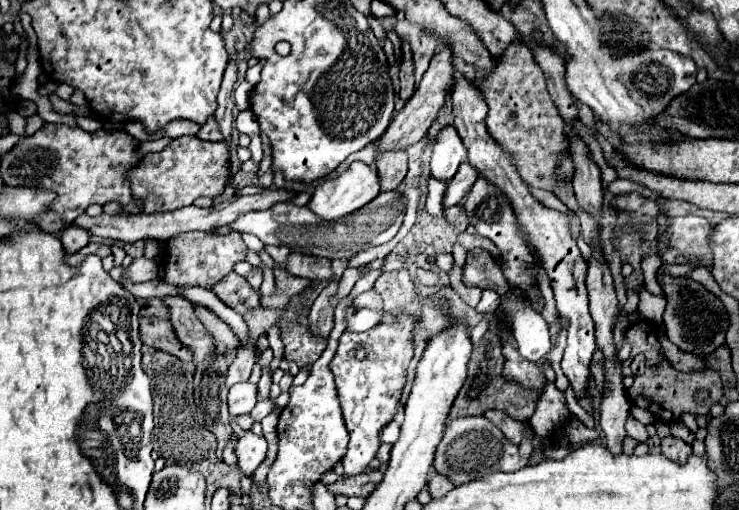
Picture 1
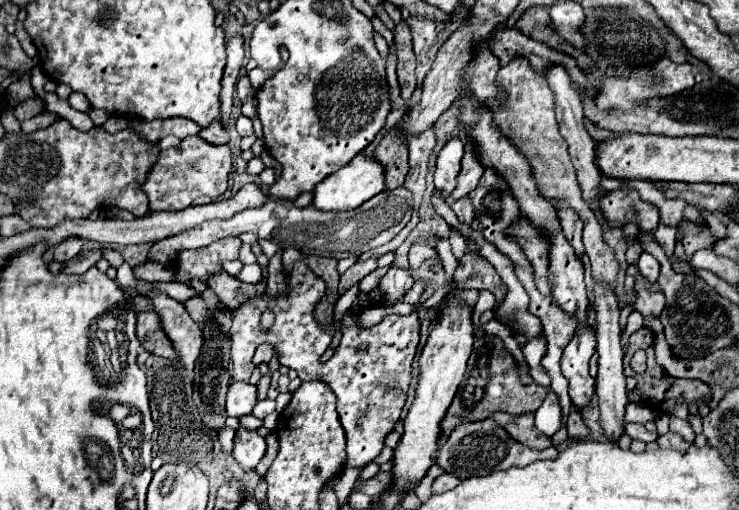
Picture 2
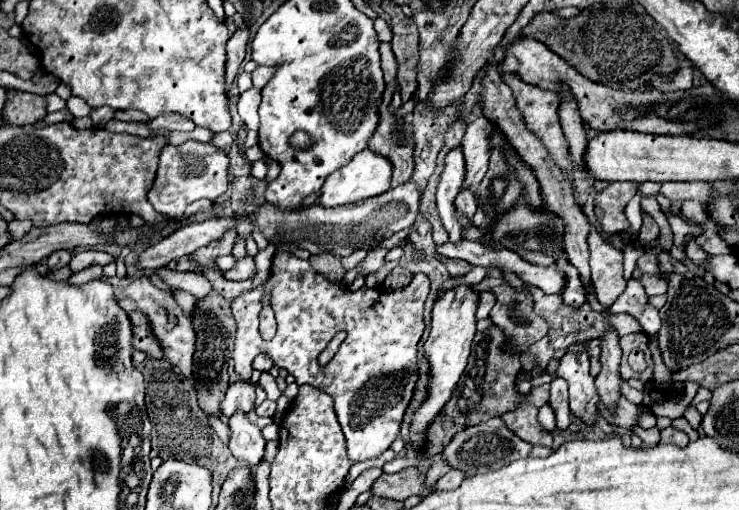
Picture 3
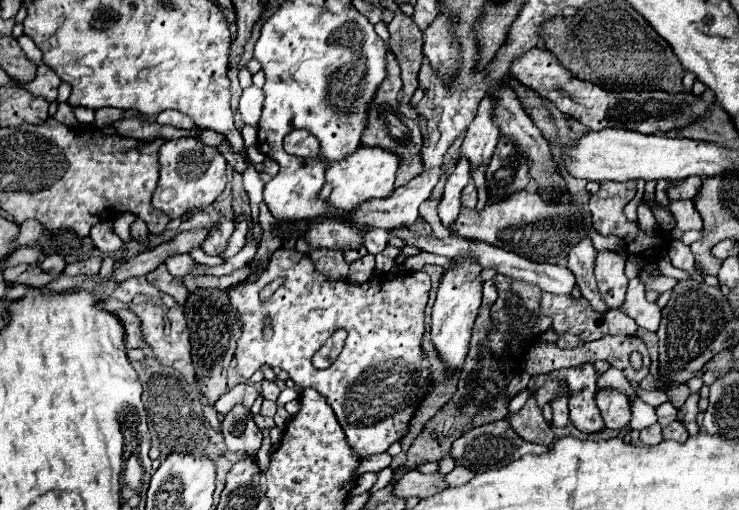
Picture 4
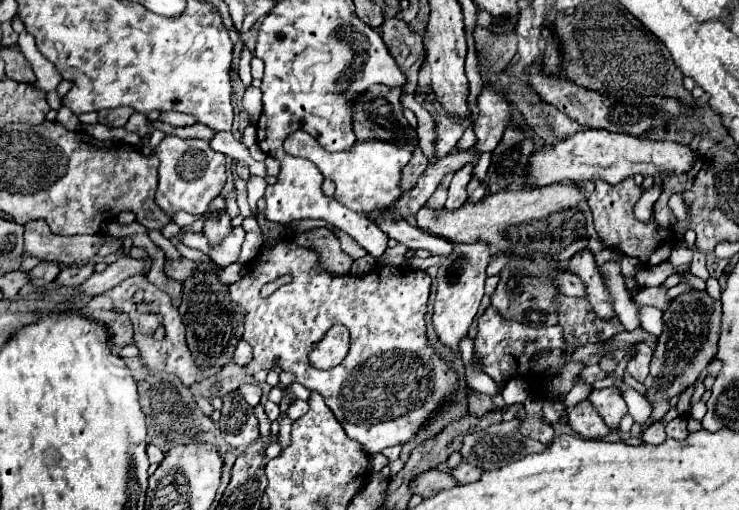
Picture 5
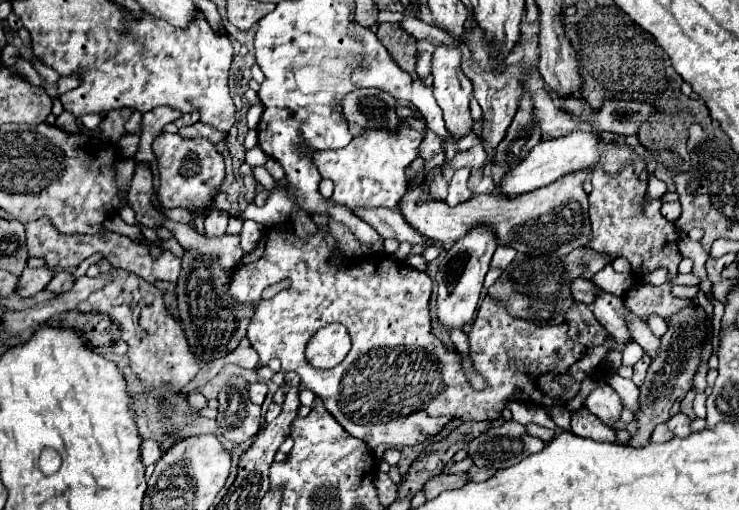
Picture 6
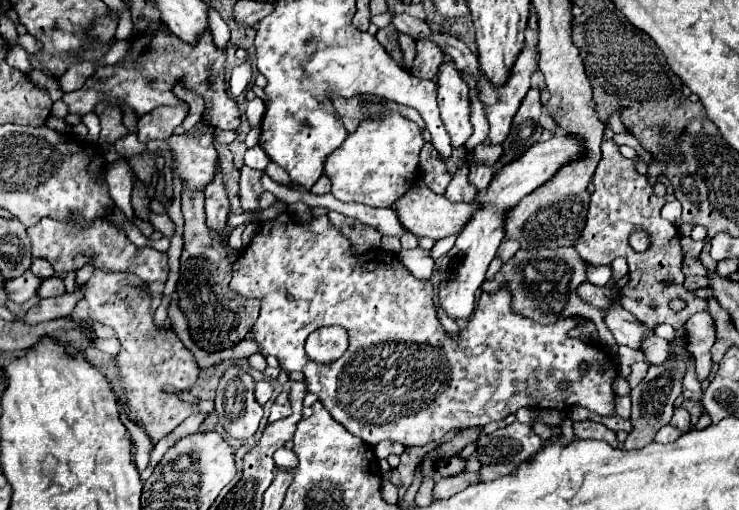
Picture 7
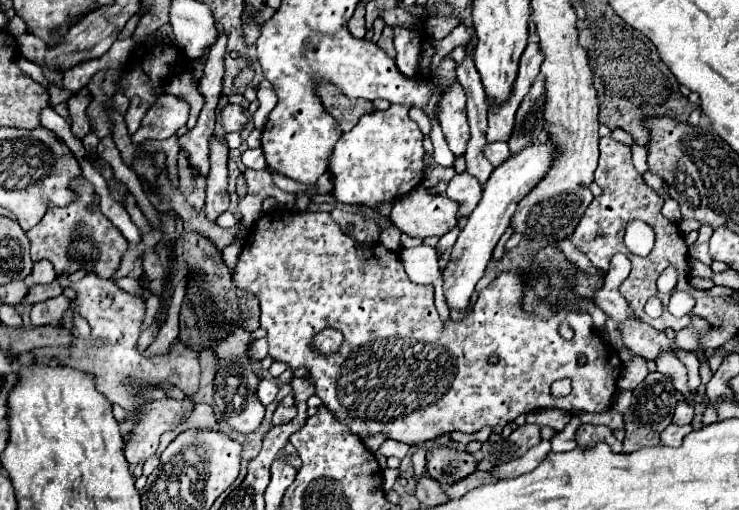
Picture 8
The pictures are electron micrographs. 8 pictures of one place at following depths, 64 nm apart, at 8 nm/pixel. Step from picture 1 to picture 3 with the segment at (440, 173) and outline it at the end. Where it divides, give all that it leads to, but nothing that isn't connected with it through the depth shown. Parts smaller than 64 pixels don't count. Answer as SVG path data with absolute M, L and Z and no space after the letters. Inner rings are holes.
M452 148L446 158L444 158L444 170L438 182L436 190L436 202L438 202L438 212L442 218L442 224L446 232L450 232L450 242L458 244L462 234L460 224L454 220L454 198L460 190L460 184L464 182L464 158L462 158L462 148Z

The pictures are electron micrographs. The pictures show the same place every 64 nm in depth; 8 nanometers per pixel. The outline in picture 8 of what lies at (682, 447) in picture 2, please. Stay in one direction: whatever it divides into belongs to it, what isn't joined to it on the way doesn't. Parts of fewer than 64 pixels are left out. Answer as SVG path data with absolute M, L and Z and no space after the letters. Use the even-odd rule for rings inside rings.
M680 402L680 404L676 406L676 412L674 412L674 424L676 424L676 426L690 424L690 422L692 422L692 416L694 416L692 406L686 404L686 402Z

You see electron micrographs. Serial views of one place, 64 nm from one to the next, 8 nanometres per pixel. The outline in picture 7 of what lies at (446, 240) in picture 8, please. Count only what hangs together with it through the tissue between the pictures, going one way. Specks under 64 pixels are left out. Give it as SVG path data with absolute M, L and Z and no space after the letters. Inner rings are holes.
M452 235L437 241L430 251L431 258L437 259L445 255L454 245L456 238L457 235Z

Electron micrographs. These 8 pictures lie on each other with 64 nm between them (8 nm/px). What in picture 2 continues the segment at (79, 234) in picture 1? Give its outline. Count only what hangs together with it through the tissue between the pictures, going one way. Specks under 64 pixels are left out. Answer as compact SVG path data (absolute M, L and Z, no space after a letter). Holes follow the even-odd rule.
M68 236L54 248L54 260L70 260L82 250L82 246L84 246L84 238Z

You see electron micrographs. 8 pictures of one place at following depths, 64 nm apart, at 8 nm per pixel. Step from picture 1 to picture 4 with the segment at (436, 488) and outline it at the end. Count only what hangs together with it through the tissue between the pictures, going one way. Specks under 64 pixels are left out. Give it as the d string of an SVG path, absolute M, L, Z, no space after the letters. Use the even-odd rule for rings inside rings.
M456 466L450 474L446 474L444 476L444 480L446 480L446 484L448 486L462 486L462 484L466 484L470 478L474 476L474 472L470 470L470 468L464 468L464 466Z

